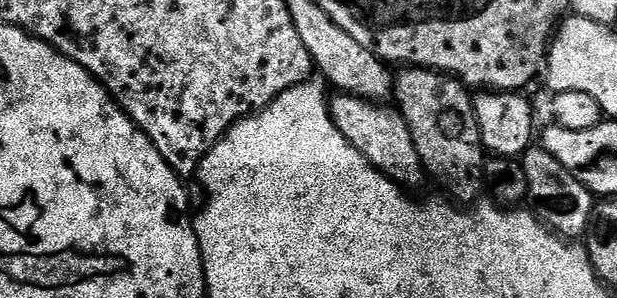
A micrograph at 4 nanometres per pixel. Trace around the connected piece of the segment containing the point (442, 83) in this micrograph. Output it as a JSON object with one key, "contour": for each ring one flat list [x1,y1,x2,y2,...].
{"contour":[[404,67,399,72,394,77,394,101,410,127,414,147,418,147,427,176,436,177,453,202,479,202,480,192,483,194,486,189,486,150,480,142,473,94,464,82,434,69]]}

